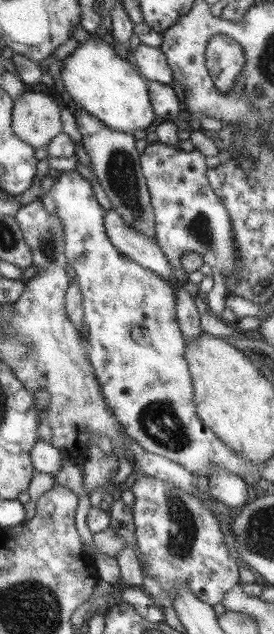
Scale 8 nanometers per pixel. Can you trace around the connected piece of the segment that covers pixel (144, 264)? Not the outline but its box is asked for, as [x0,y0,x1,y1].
[103,209,173,283]

